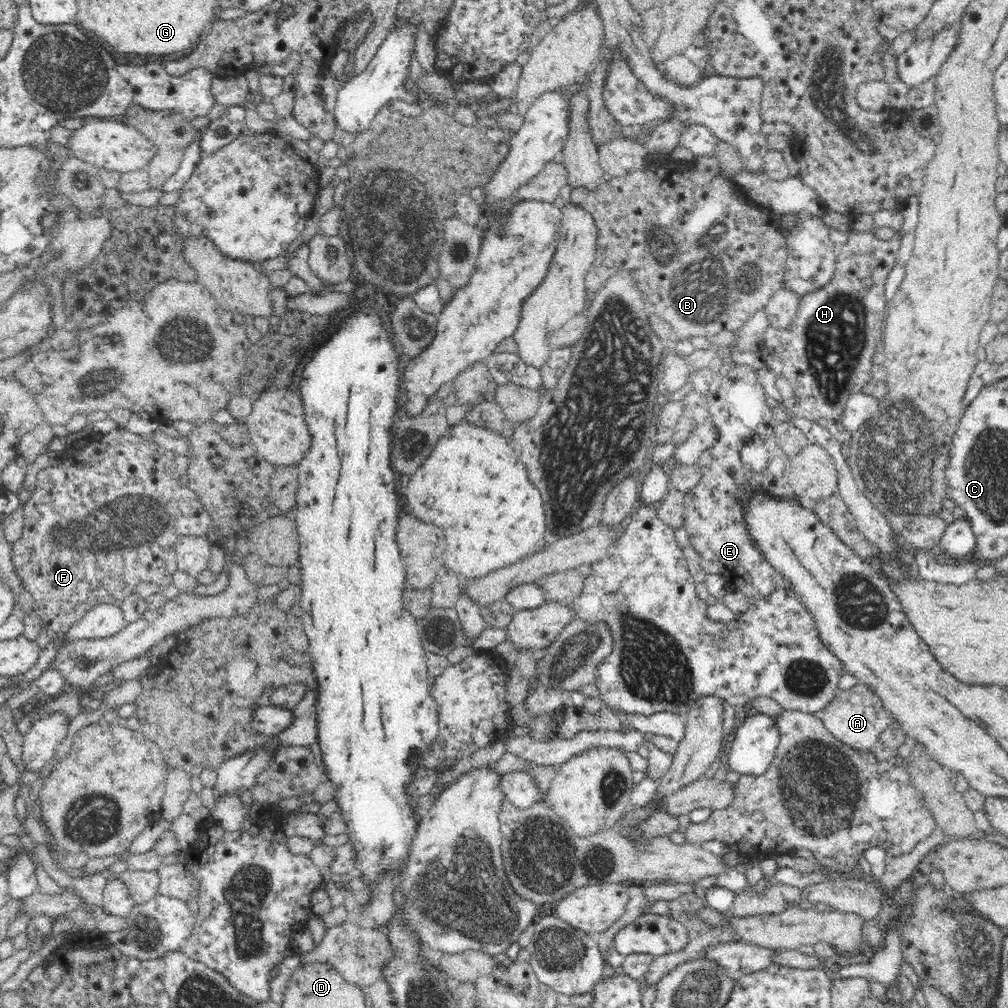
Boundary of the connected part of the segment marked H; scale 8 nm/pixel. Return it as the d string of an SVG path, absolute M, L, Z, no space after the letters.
M855 231L848 242L838 248L835 276L819 290L801 295L799 307L792 323L784 329L769 325L764 330L762 347L758 350L762 361L784 360L787 364L788 380L794 386L798 404L792 414L808 420L826 419L826 429L839 443L850 443L851 431L842 426L842 414L851 394L860 393L862 386L871 382L870 368L872 356L879 350L882 341L882 326L886 316L887 303L884 302L884 286L889 273L897 264L900 241L878 239L874 233Z

